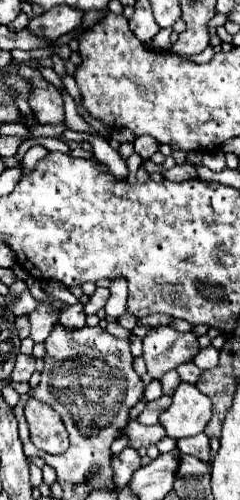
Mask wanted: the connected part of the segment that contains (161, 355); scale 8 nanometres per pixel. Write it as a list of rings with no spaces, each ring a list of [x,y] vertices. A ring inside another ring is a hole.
[[[154,327],[142,339],[144,359],[152,379],[160,379],[166,371],[194,359],[200,351],[194,333],[180,333],[172,327]]]

